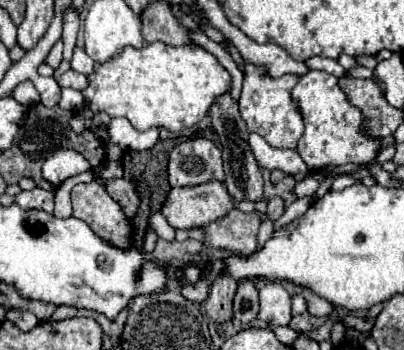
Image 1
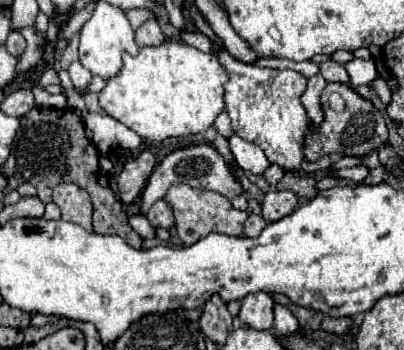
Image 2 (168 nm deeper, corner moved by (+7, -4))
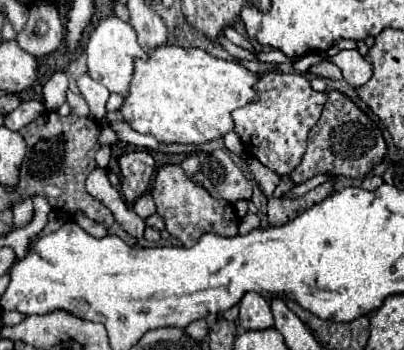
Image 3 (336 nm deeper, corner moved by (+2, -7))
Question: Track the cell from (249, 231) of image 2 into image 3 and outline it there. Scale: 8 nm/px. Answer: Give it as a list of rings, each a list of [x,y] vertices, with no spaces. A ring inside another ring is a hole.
[[[248,213],[246,217],[242,217],[242,221],[240,221],[240,233],[244,235],[244,233],[250,233],[252,229],[258,229],[260,227],[260,217],[258,215],[254,215],[254,213]]]

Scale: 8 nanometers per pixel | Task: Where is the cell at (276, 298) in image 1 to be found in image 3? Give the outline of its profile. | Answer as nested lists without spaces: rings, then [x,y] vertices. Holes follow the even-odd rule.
[[[246,293],[238,307],[238,319],[244,329],[270,329],[274,325],[270,303],[260,293]]]

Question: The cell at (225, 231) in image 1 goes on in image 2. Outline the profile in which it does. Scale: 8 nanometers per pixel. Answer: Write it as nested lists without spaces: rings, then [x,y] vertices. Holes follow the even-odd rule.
[[[173,184],[173,186],[169,186],[163,200],[173,210],[175,228],[177,228],[177,234],[185,246],[195,244],[199,238],[207,236],[209,232],[219,232],[219,234],[227,234],[227,236],[243,236],[243,224],[245,224],[247,212],[235,210],[231,206],[231,202],[217,192],[191,188],[187,184]]]

